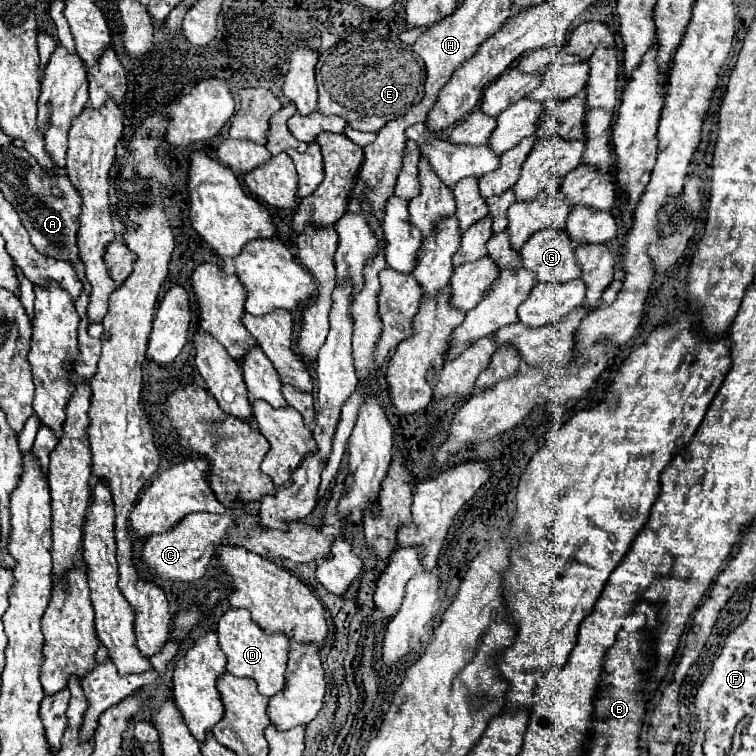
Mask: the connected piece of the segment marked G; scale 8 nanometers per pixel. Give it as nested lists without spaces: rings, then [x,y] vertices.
[[[555,227],[541,229],[541,231],[533,233],[527,239],[527,243],[523,245],[521,257],[523,257],[523,267],[529,271],[535,271],[537,281],[565,283],[565,281],[573,281],[581,275],[581,269],[575,263],[575,251],[573,251],[573,245],[571,245],[567,233],[561,229],[555,229]]]

